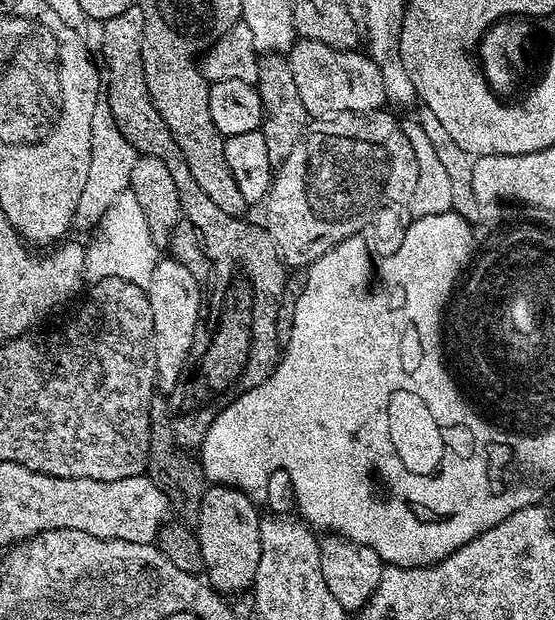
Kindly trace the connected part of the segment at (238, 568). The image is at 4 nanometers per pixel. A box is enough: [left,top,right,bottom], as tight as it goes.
[194,484,262,596]

